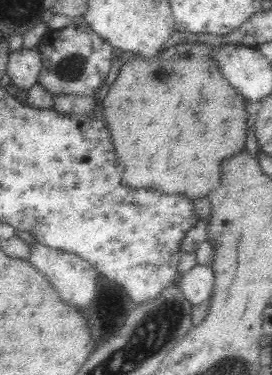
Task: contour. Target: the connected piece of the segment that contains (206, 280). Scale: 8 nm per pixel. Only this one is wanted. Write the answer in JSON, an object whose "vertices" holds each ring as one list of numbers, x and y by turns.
{"vertices":[[195,266,182,276,180,287,183,297,193,306,199,306,210,300,214,284,211,266]]}

